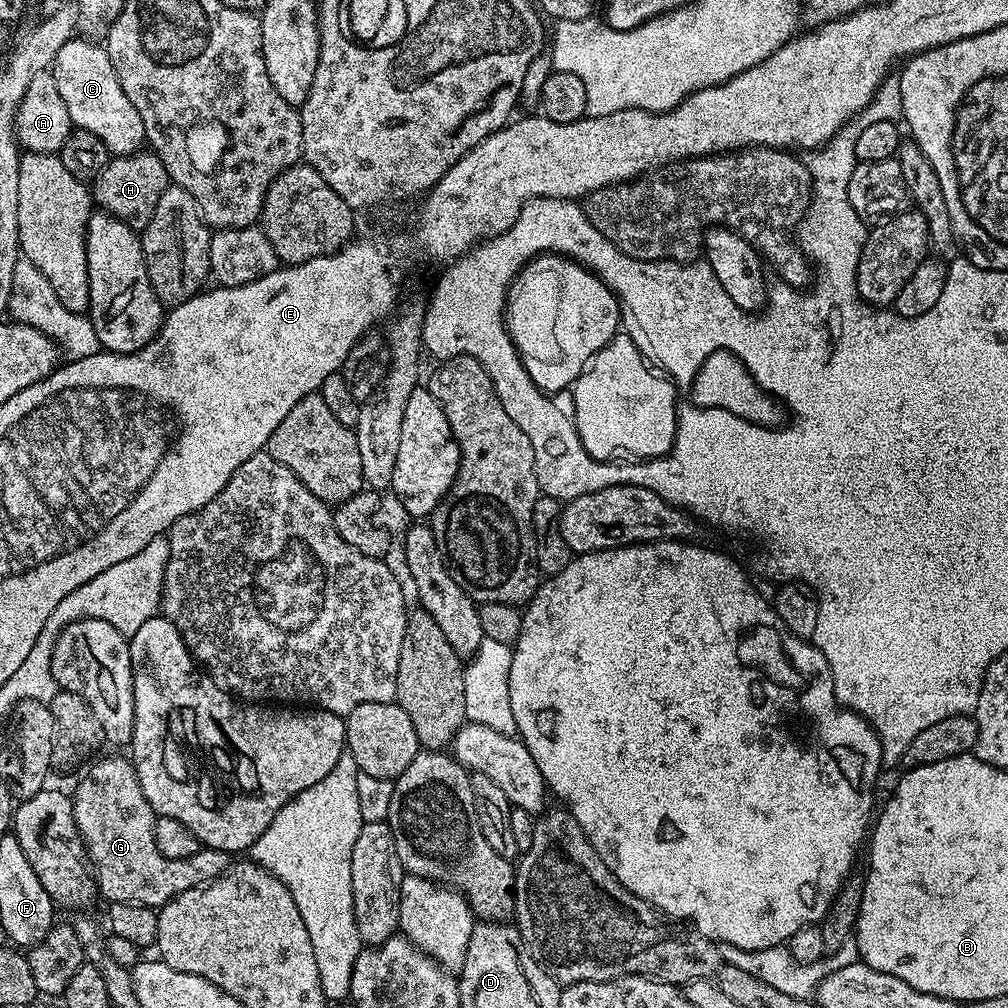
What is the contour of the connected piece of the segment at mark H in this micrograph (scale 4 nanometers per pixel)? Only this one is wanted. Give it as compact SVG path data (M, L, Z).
M141 150L135 156L109 159L106 170L102 170L102 174L96 177L90 191L101 209L117 216L131 228L142 230L148 225L150 218L154 218L154 206L158 206L158 198L162 198L169 183L166 166L162 166L156 153Z

